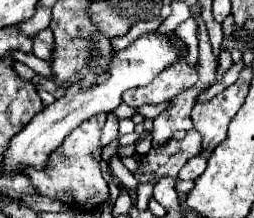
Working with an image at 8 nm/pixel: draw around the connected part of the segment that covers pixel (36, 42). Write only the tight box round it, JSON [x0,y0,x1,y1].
[33,28,53,60]

